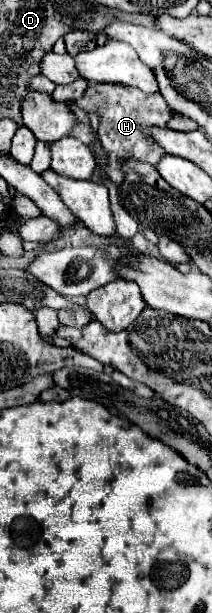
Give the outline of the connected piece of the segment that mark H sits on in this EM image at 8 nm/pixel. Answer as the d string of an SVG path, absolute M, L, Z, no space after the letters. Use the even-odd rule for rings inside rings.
M90 85L84 91L84 95L80 97L80 101L76 101L76 105L80 109L84 109L86 113L98 113L98 117L100 117L98 137L100 137L102 149L108 155L106 169L100 171L96 167L90 181L102 183L104 179L108 179L116 187L120 187L124 183L122 167L126 165L128 159L150 163L152 167L156 167L158 161L166 155L164 149L150 137L152 127L164 129L168 119L172 117L172 111L168 109L162 95L158 95L158 93L156 95L146 95L140 89L128 87L128 85Z

